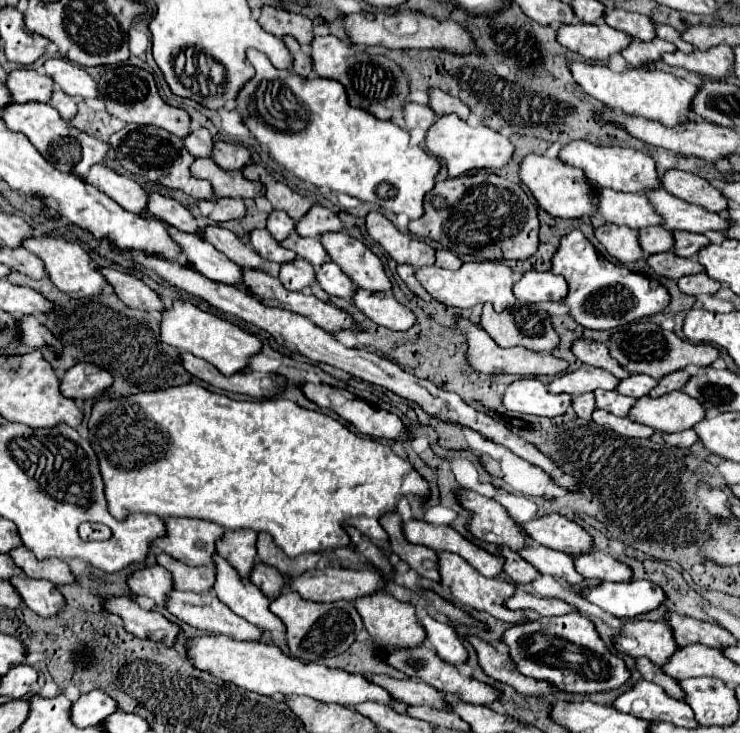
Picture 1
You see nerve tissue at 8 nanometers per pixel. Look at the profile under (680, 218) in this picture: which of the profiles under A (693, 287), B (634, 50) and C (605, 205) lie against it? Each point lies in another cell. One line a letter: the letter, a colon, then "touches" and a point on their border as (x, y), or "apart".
A: apart
B: apart
C: touches (652, 207)

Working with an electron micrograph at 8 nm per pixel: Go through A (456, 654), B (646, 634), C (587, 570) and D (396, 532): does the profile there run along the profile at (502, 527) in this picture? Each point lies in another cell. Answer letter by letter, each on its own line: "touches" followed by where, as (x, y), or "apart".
A: apart
B: apart
C: apart
D: apart

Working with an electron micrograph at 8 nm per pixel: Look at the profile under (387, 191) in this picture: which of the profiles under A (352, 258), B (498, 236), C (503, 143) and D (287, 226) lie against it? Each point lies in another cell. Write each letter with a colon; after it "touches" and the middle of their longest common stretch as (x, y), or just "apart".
A: apart
B: touches (424, 197)
C: touches (433, 156)
D: apart

